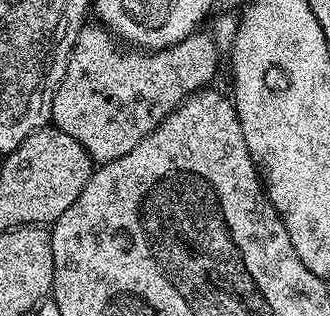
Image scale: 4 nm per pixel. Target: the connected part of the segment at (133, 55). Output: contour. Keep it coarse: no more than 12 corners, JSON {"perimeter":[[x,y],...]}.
{"perimeter":[[86,23],[52,124],[94,163],[212,86],[205,31],[126,47]]}

